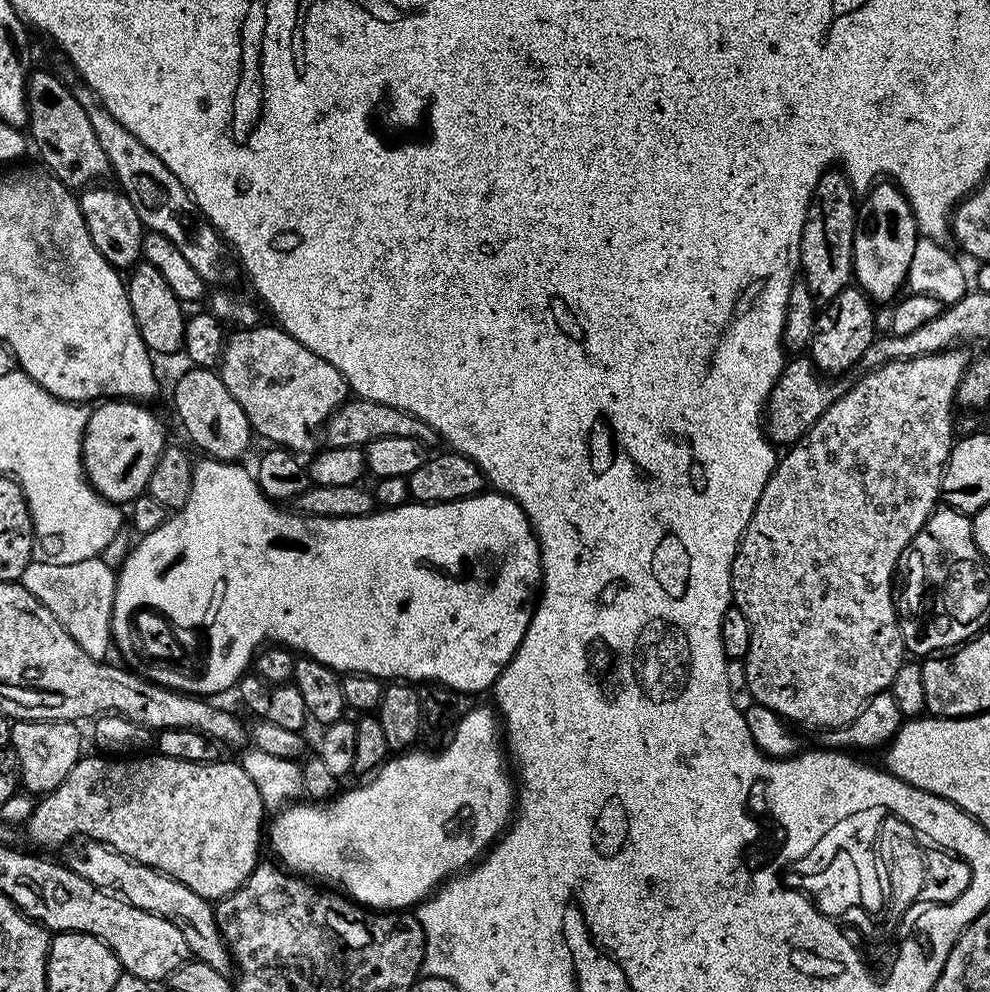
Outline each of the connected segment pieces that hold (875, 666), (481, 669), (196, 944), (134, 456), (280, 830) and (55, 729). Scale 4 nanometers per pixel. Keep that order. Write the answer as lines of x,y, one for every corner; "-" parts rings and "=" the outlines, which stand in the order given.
953,346
953,347
950,347
950,348
946,348
946,349
944,349
944,351
942,351
942,352
931,352
931,353
930,353
930,354
926,354
926,355
925,355
925,356
915,356
915,357
914,357
914,358
906,358
906,359
905,359
905,360
892,360
892,361
891,361
891,362
889,362
889,364
884,364
884,365
882,365
882,367
881,367
881,368
874,368
874,369
871,369
871,370
868,370
868,371
865,371
865,372
864,372
864,373
863,373
863,374
864,374
864,375
865,375
865,376
864,376
864,377
862,377
862,378
861,378
861,380
860,380
860,381
858,381
858,382
857,382
857,384
855,384
855,383
853,383
853,384
852,384
852,385
851,385
851,387
849,387
849,389
848,389
848,391
847,391
847,392
845,392
845,393
844,393
844,395
842,395
842,396
840,396
840,397
838,397
838,399
837,399
837,400
836,400
836,401
835,401
835,402
833,402
833,404
832,404
832,405
831,405
831,406
830,406
830,407
828,407
828,409
827,409
827,410
826,410
826,414
822,414
822,418
818,418
818,422
814,422
814,426
813,426
813,427
812,427
812,429
810,429
810,430
809,430
809,432
807,432
807,434
806,434
806,435
805,435
805,436
803,436
803,438
801,438
801,440
800,440
800,441
798,441
798,442
797,442
797,443
795,443
795,444
793,444
793,445
791,445
791,447
789,447
789,448
788,448
788,449
787,449
787,451
785,451
785,452
788,452
788,453
786,453
786,454
785,454
785,456
784,456
784,453
783,453
783,455
781,455
781,456
780,456
780,457
779,457
779,460
778,460
778,463
777,463
777,466
776,466
776,469
775,469
775,470
774,470
774,471
773,471
773,472
772,472
772,476
771,476
771,477
770,477
770,478
769,478
769,479
768,479
768,481
767,481
767,482
766,482
766,486
765,486
765,487
764,487
764,489
763,489
763,490
762,490
762,494
761,494
761,495
760,495
760,497
759,497
759,498
758,498
758,502
757,502
757,503
756,503
756,508
755,508
755,510
754,510
754,511
752,511
752,517
751,517
751,518
750,518
750,522
749,522
749,523
748,523
748,525
746,525
746,527
744,527
744,535
743,535
743,536
741,536
741,538
740,538
740,547
739,547
739,548
737,548
737,549
736,549
736,556
735,556
735,557
734,557
734,559
733,559
733,560
732,560
732,599
733,599
733,601
734,601
734,604
735,604
735,607
738,607
738,608
740,608
740,609
741,609
741,610
742,610
742,614
746,614
746,622
750,622
750,650
746,650
746,654
745,654
745,655
744,655
744,658
743,658
743,661
744,661
744,666
745,666
745,676
746,676
746,682
747,682
747,683
748,683
748,686
749,686
749,688
750,688
750,694
752,694
752,695
753,695
753,698
754,698
754,700
755,700
755,703
758,703
758,704
761,704
761,705
762,705
762,706
766,706
766,707
767,707
767,708
769,708
769,710
770,710
770,711
772,711
772,712
775,712
775,713
776,713
776,715
777,715
777,716
779,716
779,717
781,717
781,718
783,718
783,719
784,719
784,720
785,720
785,721
788,721
788,722
793,722
793,721
792,721
792,720
797,720
797,722
798,722
798,723
800,723
800,724
809,724
809,726
810,726
810,727
812,727
812,730
839,730
839,729
841,729
841,728
844,728
844,727
845,727
845,726
846,726
846,725
847,725
847,724
849,724
849,723
850,723
850,722
854,722
854,718
858,718
858,714
859,714
859,713
860,713
860,712
861,712
861,711
862,711
862,709
864,709
864,706
865,706
865,704
867,704
867,703
868,703
868,701
869,701
869,700
871,700
871,699
872,699
872,697
873,697
873,696
877,696
877,695
878,695
878,694
879,694
879,692
888,692
888,691
889,691
889,689
891,689
891,687
892,687
892,683
893,683
893,682
894,682
894,674
898,674
898,670
899,670
899,669
900,669
900,668
901,668
901,667
902,667
902,665
904,665
904,663
905,663
905,662
906,662
906,649
905,649
905,647
904,647
904,639
903,639
903,638
902,638
902,634
901,634
901,633
900,633
900,621
899,621
899,619
898,619
898,604
897,604
897,601
896,601
896,600
895,600
895,599
894,599
894,592
893,592
893,596
892,596
892,575
894,575
894,574
895,574
895,572
896,572
896,563
898,563
898,562
899,562
899,560
900,560
900,563
901,563
901,560
902,560
902,557
903,557
903,556
904,556
904,555
905,555
905,553
907,553
907,552
908,552
908,551
909,551
909,548
910,548
910,545
911,545
911,542
912,542
912,540
913,540
913,538
915,538
915,536
917,536
917,534
919,534
919,532
921,532
921,531
922,531
922,529
924,529
924,523
925,523
925,522
926,522
926,521
928,521
928,518
929,518
929,516
931,516
931,515
932,515
932,513
933,513
933,512
935,512
935,511
936,511
936,509
937,509
937,507
938,507
938,501
939,501
939,500
940,500
940,499
941,499
941,496
942,496
942,493
941,493
941,490
940,490
940,480
941,480
941,478
942,478
942,477
944,477
944,466
945,466
945,464
947,464
947,463
948,463
948,453
949,453
949,452
951,452
951,450
952,450
952,446
953,446
953,443
954,443
954,435
953,435
953,436
952,436
952,412
953,412
953,413
954,413
954,405
955,405
955,402
956,402
956,387
957,387
957,386
958,386
958,382
959,382
959,381
960,381
960,379
961,379
961,378
962,378
962,374
963,374
963,373
964,373
964,371
966,371
966,370
967,370
967,368
968,368
968,361
969,361
969,359
970,359
970,356
969,356
969,353
968,353
968,354
966,354
966,353
964,353
964,352
963,352
963,350
962,350
962,349
960,349
960,348
963,348
963,347
960,347
960,346
=
200,458
195,461
192,469
192,489
190,498
180,509
173,511
162,526
153,532
145,532
139,537
140,541
132,548
132,553
124,560
124,565
119,566
116,578
116,593
114,594
114,610
112,611
112,632
128,632
128,612
132,612
132,604
160,604
164,608
164,614
169,622
177,628
193,628
199,630
204,628
208,632
208,640
212,640
212,660
208,660
208,672
204,672
204,684
192,684
192,680
180,680
180,676
160,676
160,684
167,688
175,688
177,692
187,692
193,696
212,698
215,692
224,692
227,688
235,689
239,685
242,677
249,671
254,657
260,651
265,642
272,641
285,648
291,648
293,653
303,654
307,659
317,660
326,666
333,668
335,672
341,674
359,674
361,676
375,676
381,682
431,682
443,684
445,688
453,688
455,692
473,694
472,692
484,692
495,685
496,680
502,674
502,670
514,658
522,638
532,621
534,611
534,597
542,584
542,573
540,570
540,543
536,540
536,534
532,530
532,523
528,521
528,515
520,509
520,504
516,500
511,500
503,492
495,490
485,490
479,496
471,496
465,500
455,500
445,504
421,504
419,502
407,502
396,507
389,507
387,510
373,511
371,516
351,516
350,518
334,518
333,516
310,516
307,514
297,514
295,511
287,512
287,507
273,502
264,495
262,489
256,483
256,477
251,471
243,468
243,463
229,462
227,460
214,460
211,458
=
85,839
77,844
80,845
69,854
68,860
66,859
67,867
71,868
74,874
86,878
86,882
90,882
95,888
130,902
130,906
138,906
138,910
146,910
150,914
166,918
166,922
174,922
174,926
182,930
182,938
186,938
188,951
195,959
206,962
206,966
214,966
214,970
219,972
229,971
230,953
220,936
216,913
209,901
194,894
190,886
164,875
156,868
131,860
121,852
114,852
98,840
=
112,398
107,402
97,403
89,411
80,457
84,459
84,474
92,489
111,504
128,506
139,496
147,493
150,474
154,474
154,466
165,447
164,424
156,420
155,414
148,409
148,406
140,402
=
469,707
456,723
456,728
447,737
448,745
440,753
405,750
385,760
371,778
365,779
368,780
365,784
360,784
349,792
341,791
339,795
327,802
289,803
283,810
277,811
273,815
276,816
273,820
271,817
270,827
266,832
267,839
272,839
272,848
277,856
275,859
285,869
305,878
315,878
317,881
329,880
332,883
329,885
339,886
357,904
363,904
364,907
373,910
408,910
427,900
445,880
473,867
487,853
488,849
504,835
518,804
518,788
514,783
509,761
506,759
505,745
502,743
502,724
497,713
491,707
488,708
=
17,720
10,728
10,748
20,765
20,782
29,794
47,794
74,770
80,760
80,732
71,720

